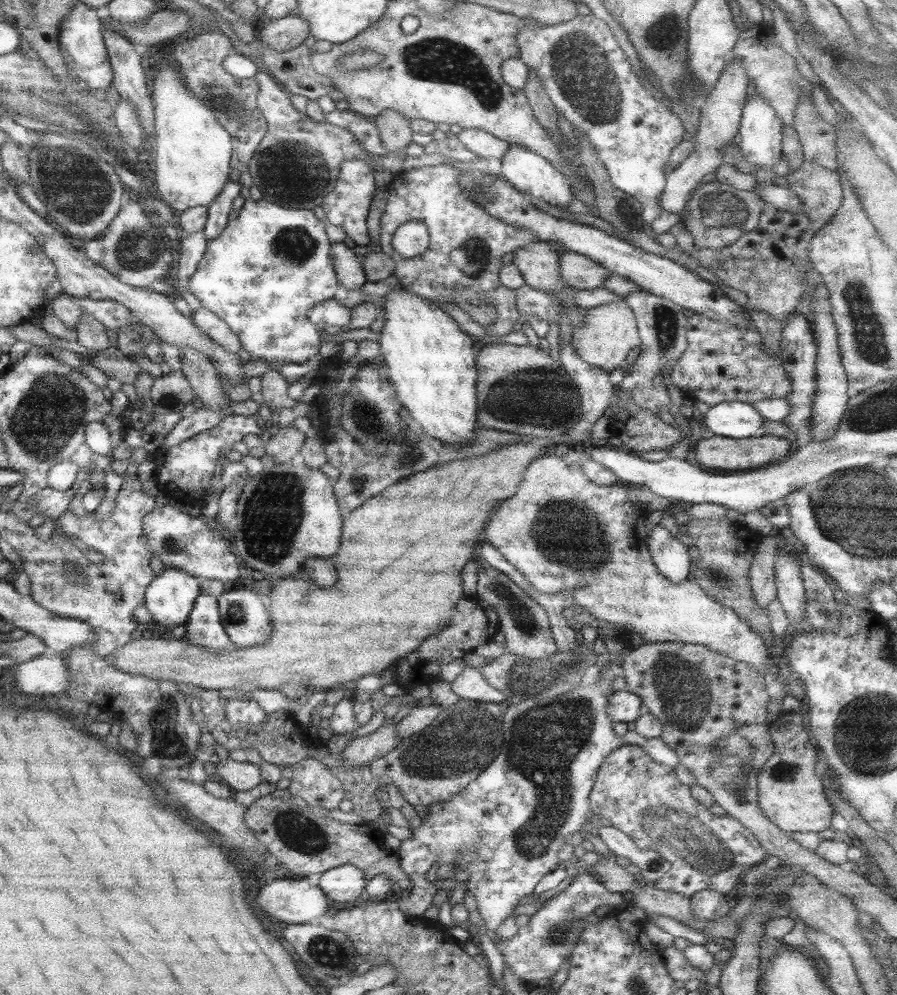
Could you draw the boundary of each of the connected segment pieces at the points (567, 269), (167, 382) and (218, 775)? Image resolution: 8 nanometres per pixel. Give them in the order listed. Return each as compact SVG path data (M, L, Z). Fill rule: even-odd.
M567 251L560 256L561 286L568 285L575 291L603 288L609 278L609 274L610 272L606 268L584 255Z
M182 371L166 372L161 377L154 378L150 390L150 398L154 404L154 414L180 413L195 398L188 379Z
M230 758L218 762L212 778L226 784L234 793L252 790L261 784L261 773L256 764L235 762Z

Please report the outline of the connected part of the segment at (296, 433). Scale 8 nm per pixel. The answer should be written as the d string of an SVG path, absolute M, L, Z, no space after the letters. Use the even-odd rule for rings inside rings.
M294 427L280 428L277 434L271 435L265 441L265 455L270 456L278 464L294 463L297 461L298 452L305 438L305 434Z

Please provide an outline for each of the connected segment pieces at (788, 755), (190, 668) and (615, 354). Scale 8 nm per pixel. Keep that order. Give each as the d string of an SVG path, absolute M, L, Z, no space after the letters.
M780 712L769 723L773 742L772 757L757 776L758 805L768 821L783 832L822 832L831 828L833 806L827 800L821 777L816 774L816 763L820 754L810 743L807 727L797 712Z
M518 435L518 437L520 437L520 440L516 444L502 446L500 450L496 450L492 454L486 454L486 456L478 456L476 460L460 460L460 462L452 462L448 466L438 466L438 468L432 468L432 470L426 470L426 472L420 472L420 474L412 474L412 478L404 478L404 480L400 480L396 485L388 486L387 489L384 489L384 492L382 492L382 502L380 502L380 494L378 494L378 496L369 498L358 506L358 508L352 510L349 516L343 518L340 550L336 554L336 564L334 564L336 566L336 572L338 572L336 584L332 588L320 588L320 586L314 586L312 579L301 575L299 578L288 577L286 580L280 580L274 586L270 586L268 598L264 599L266 601L267 612L270 614L270 618L272 618L272 633L270 633L270 638L260 643L260 645L238 647L232 653L216 655L216 653L212 653L212 651L208 651L204 647L200 647L200 645L186 641L186 638L171 640L148 638L145 635L139 640L132 639L128 644L124 644L123 648L116 650L115 653L111 653L106 658L106 661L110 665L118 668L118 670L131 675L142 675L158 681L174 681L181 684L181 686L194 684L198 688L217 691L234 689L236 686L240 686L242 682L254 682L260 689L275 691L282 684L296 682L296 684L302 684L302 686L306 687L314 686L314 690L327 691L340 686L350 687L356 679L366 675L379 675L380 672L388 669L388 666L396 664L401 657L414 652L428 636L438 634L446 626L446 622L452 618L452 614L456 610L457 602L465 597L462 590L460 572L462 572L464 564L470 562L472 552L474 552L474 546L476 546L476 542L478 542L478 538L482 534L484 524L490 521L488 518L494 514L494 511L502 501L512 497L516 493L516 489L518 489L518 485L520 485L520 481L522 481L524 471L526 471L528 465L544 453L538 452L542 448L542 444L540 444L538 438L525 435Z
M624 298L619 302L608 302L604 306L582 311L579 314L579 322L582 326L573 332L571 344L580 358L594 368L612 372L641 344L633 311L627 306Z

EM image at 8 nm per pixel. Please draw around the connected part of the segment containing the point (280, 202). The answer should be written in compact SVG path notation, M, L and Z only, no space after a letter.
M260 69L255 80L260 85L259 93L256 96L256 104L260 114L264 116L267 122L267 130L262 142L258 145L252 160L249 162L249 172L253 179L253 185L260 189L262 199L268 202L276 203L278 206L292 207L296 210L313 210L314 206L321 206L324 197L334 189L334 185L340 174L340 165L345 160L360 159L366 161L372 170L380 171L382 169L390 170L394 174L420 168L424 166L436 166L449 162L449 156L445 151L438 153L424 153L420 157L407 156L404 159L398 155L398 152L391 152L386 156L378 156L376 160L370 160L366 150L357 140L352 132L338 128L326 121L316 121L306 113L302 113L294 108L290 102L289 93L275 80L270 74Z

